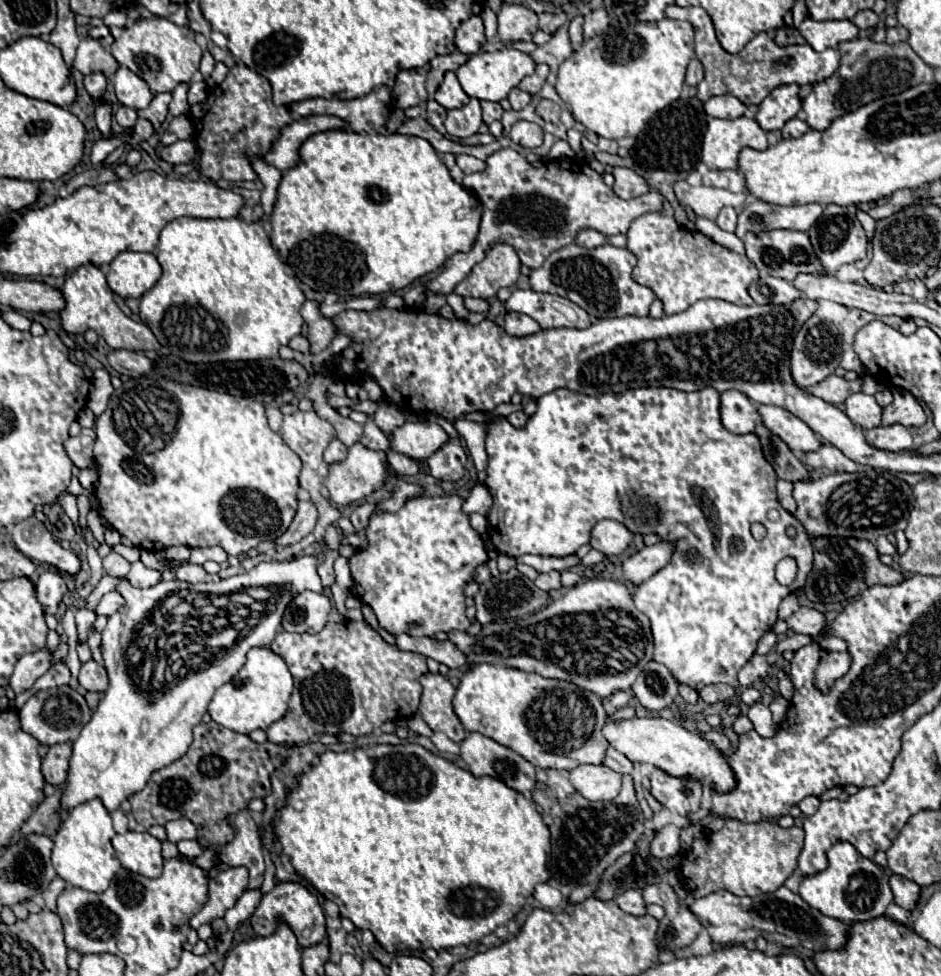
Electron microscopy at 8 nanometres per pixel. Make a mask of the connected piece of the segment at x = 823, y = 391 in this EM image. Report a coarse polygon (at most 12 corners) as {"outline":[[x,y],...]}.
{"outline":[[835,374],[807,388],[827,404],[839,406],[859,392],[861,380]]}

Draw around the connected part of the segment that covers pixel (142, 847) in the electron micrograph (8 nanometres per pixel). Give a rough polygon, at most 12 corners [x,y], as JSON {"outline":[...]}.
{"outline":[[151,834],[113,838],[119,862],[137,874],[163,872],[161,842]]}

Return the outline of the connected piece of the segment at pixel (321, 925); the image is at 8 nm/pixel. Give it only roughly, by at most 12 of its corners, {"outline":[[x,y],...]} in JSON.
{"outline":[[277,882],[251,916],[255,936],[285,920],[303,948],[323,942],[325,914],[299,882]]}

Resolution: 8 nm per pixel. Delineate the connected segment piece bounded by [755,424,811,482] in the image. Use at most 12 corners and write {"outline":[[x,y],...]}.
{"outline":[[763,424],[755,434],[781,480],[809,482],[805,464]]}

